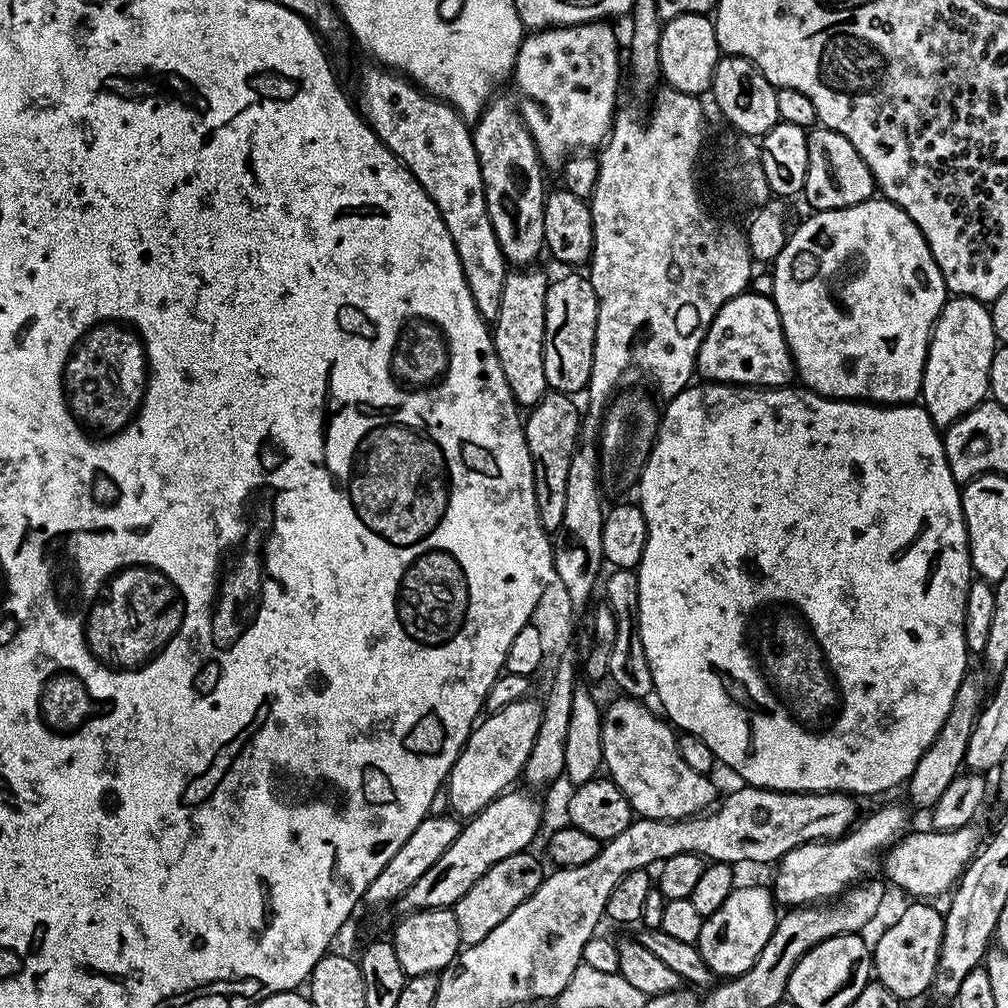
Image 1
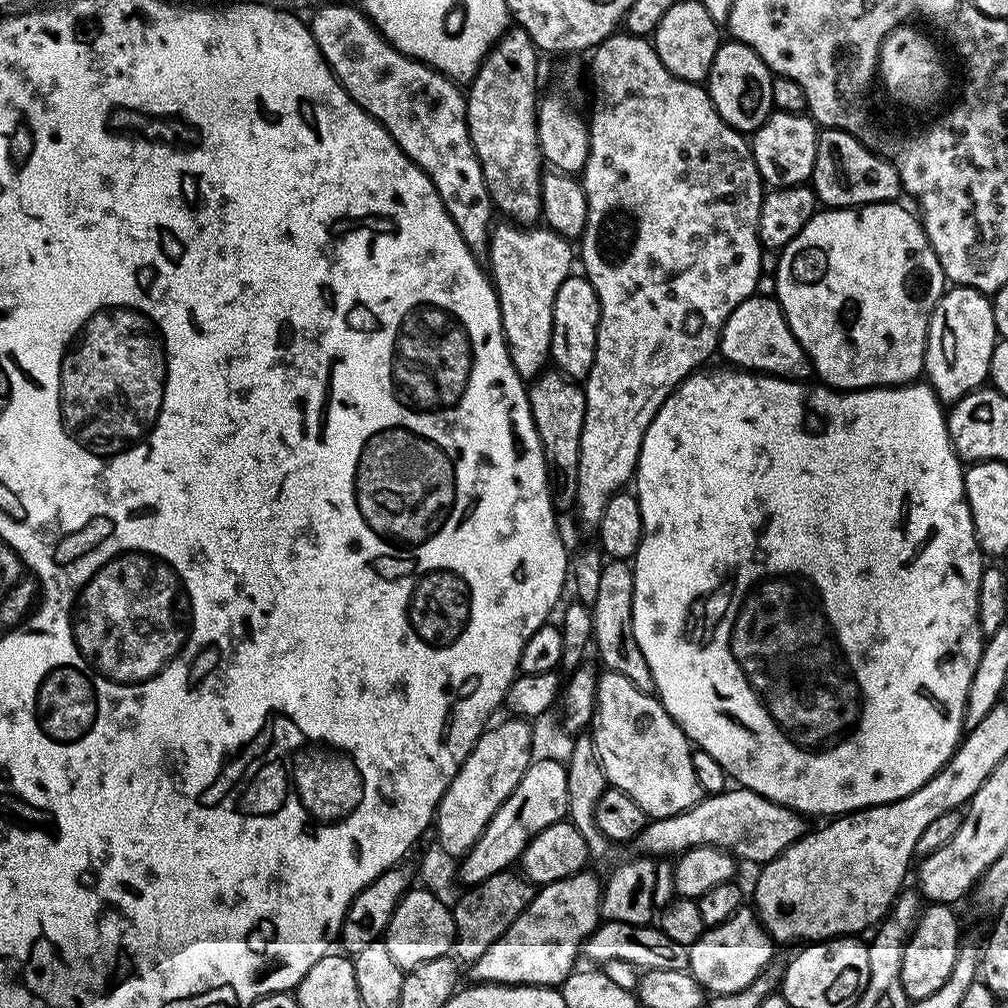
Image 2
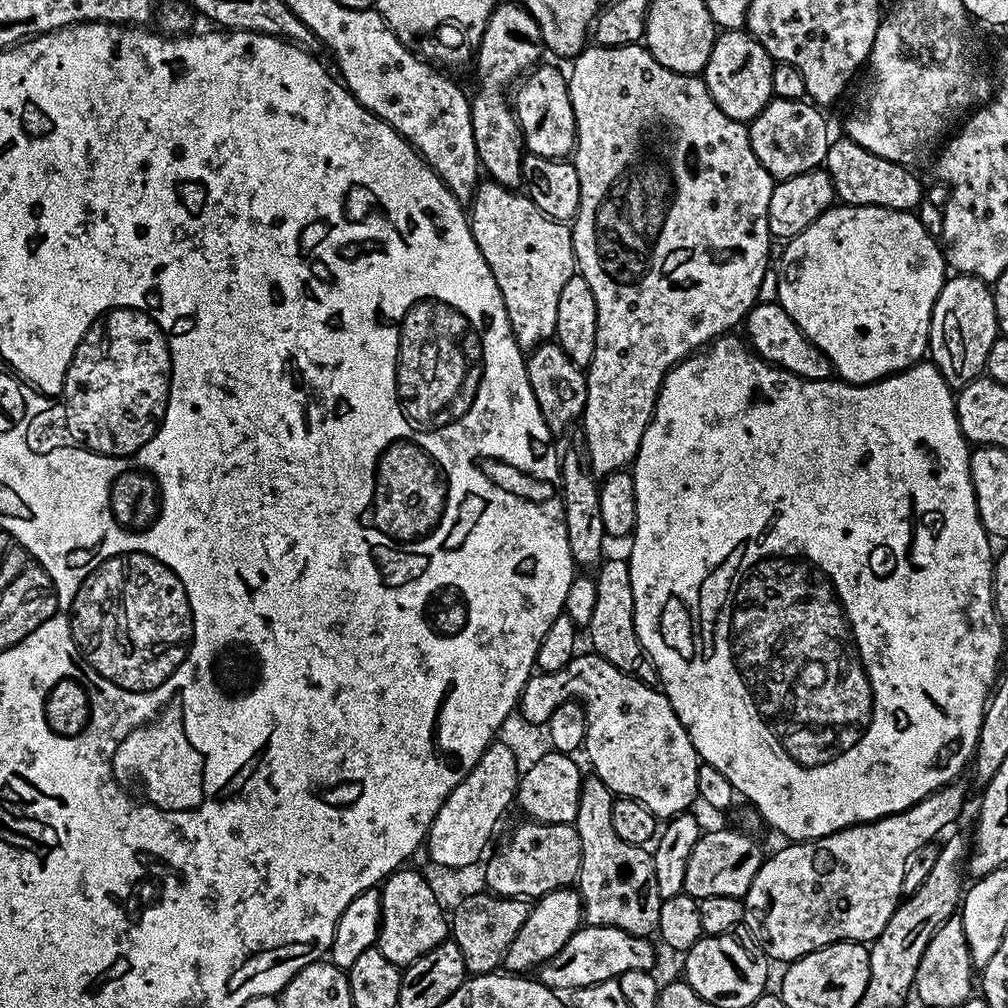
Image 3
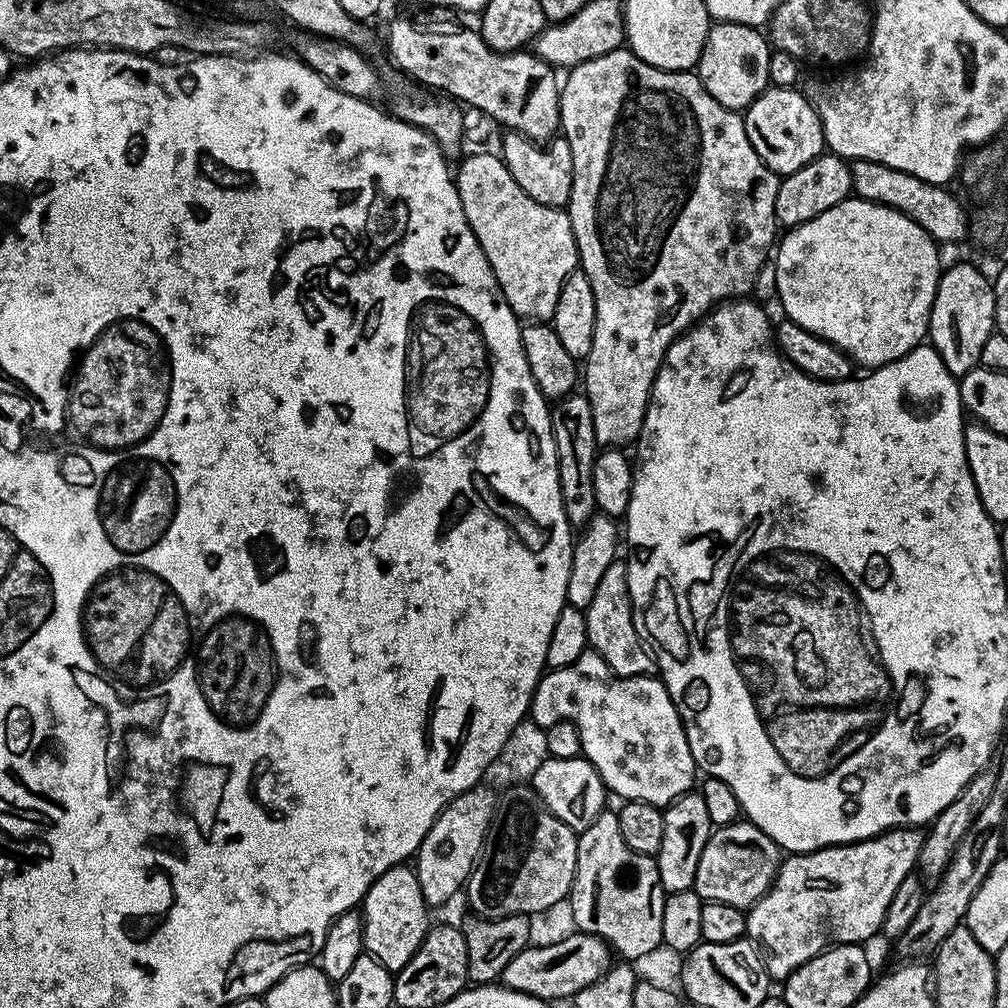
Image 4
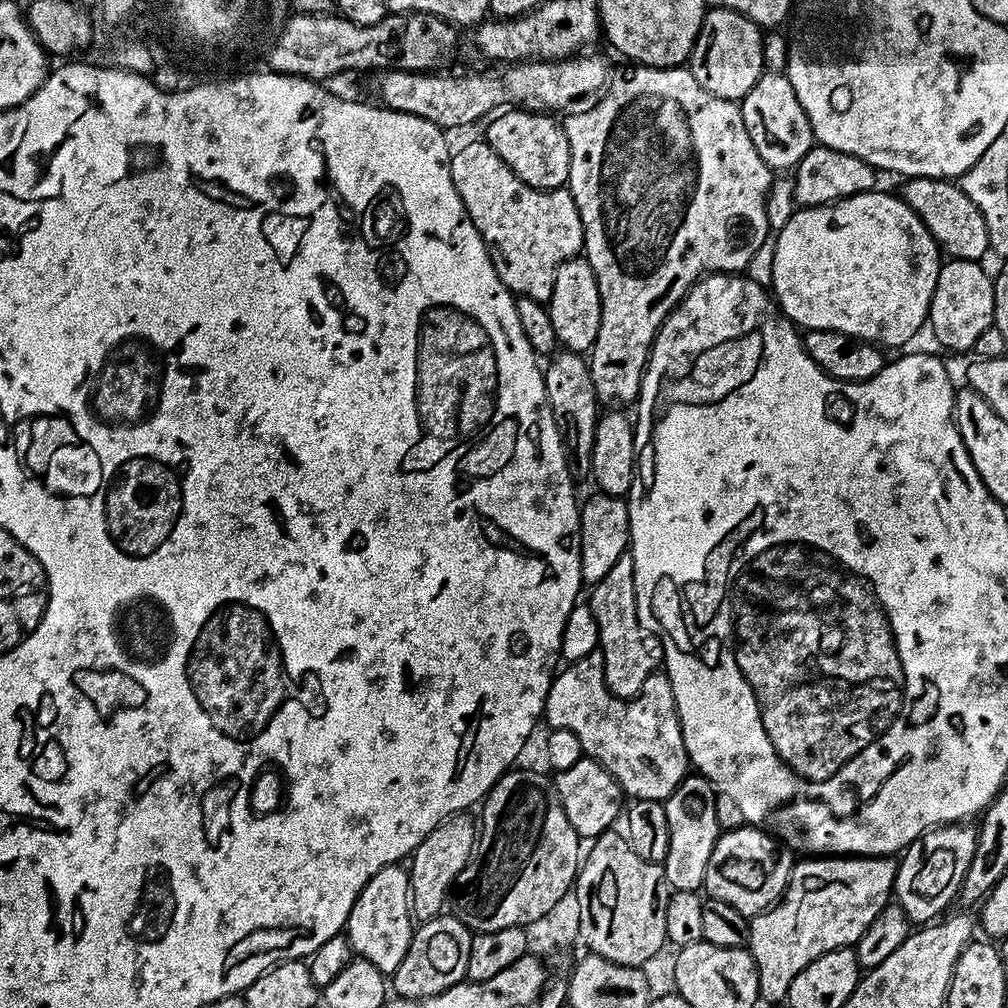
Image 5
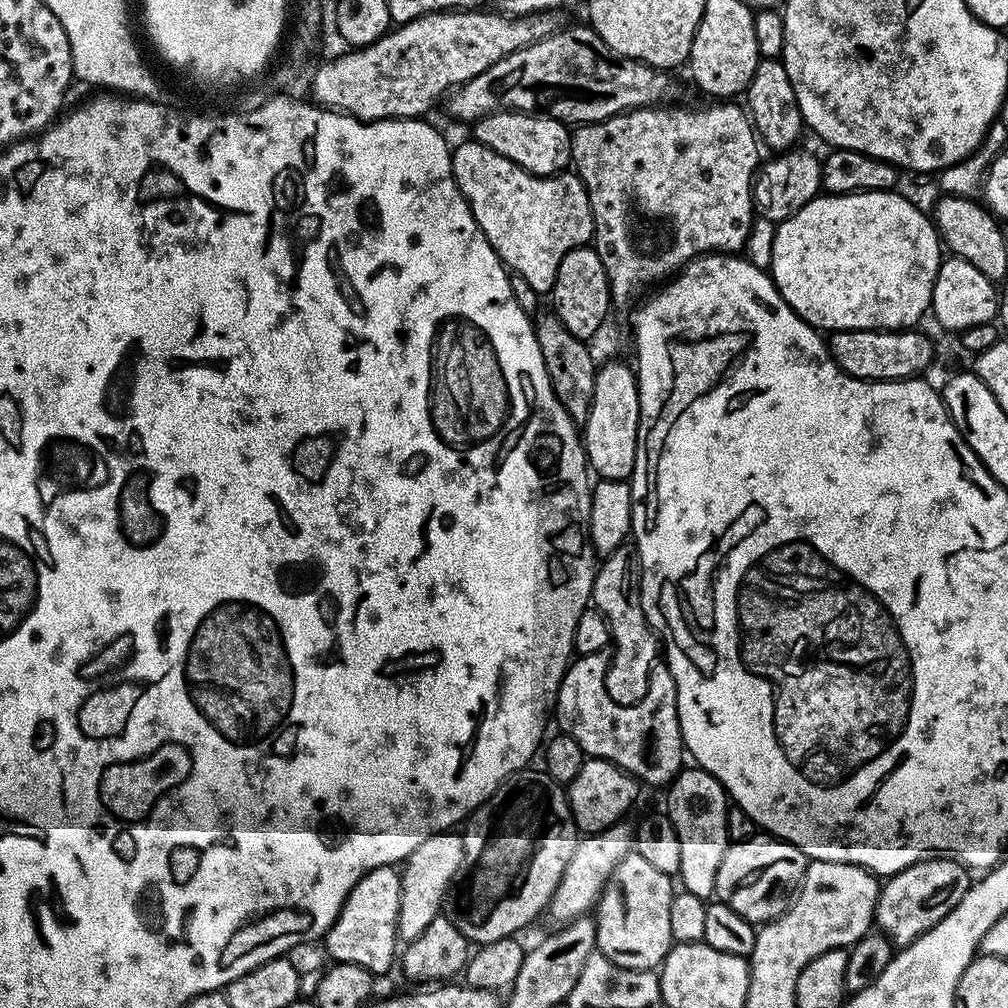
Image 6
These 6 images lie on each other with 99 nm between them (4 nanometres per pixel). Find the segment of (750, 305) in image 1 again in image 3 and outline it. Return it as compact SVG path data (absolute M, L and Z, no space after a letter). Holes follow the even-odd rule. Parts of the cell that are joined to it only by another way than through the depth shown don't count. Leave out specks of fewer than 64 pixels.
M758 302L751 308L742 321L743 335L746 343L761 360L774 364L777 368L785 368L804 380L831 380L834 373L830 358L810 342L810 338L786 314L786 310L778 302Z

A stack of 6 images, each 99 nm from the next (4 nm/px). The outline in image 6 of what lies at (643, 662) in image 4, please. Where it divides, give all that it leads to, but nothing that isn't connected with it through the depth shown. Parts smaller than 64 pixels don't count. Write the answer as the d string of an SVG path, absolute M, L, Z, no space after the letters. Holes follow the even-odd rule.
M625 546L603 557L592 583L591 603L610 626L612 660L606 670L606 694L622 706L636 704L646 694L652 665L658 660L658 637L642 610L640 574L635 547Z

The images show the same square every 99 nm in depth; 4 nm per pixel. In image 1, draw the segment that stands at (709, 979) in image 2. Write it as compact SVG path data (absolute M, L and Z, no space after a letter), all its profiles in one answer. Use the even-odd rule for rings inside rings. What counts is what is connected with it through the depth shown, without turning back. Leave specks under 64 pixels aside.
M760 884L733 888L730 898L726 898L726 902L722 902L714 914L704 917L698 947L713 977L731 978L750 970L758 954L762 954L762 946L770 942L770 934L774 934L777 919L778 905L769 889L767 892Z

